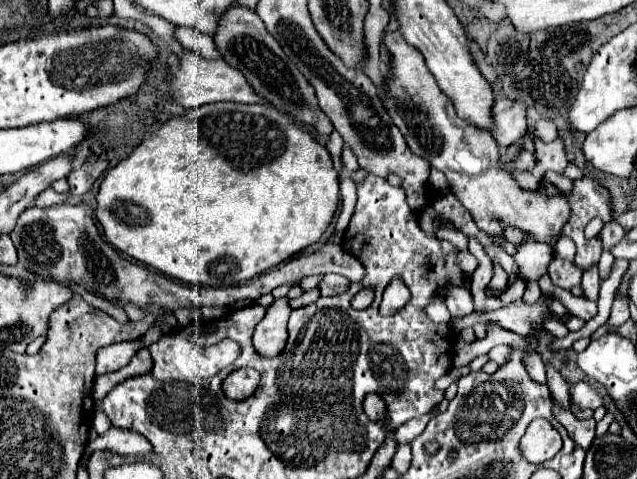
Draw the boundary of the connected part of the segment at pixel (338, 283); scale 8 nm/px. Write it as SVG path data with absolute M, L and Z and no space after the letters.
M327 274L327 276L323 276L323 280L319 282L317 288L319 288L321 296L337 296L337 294L341 294L341 290L347 290L347 284L349 284L347 278Z

